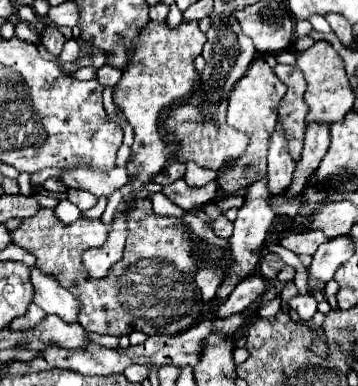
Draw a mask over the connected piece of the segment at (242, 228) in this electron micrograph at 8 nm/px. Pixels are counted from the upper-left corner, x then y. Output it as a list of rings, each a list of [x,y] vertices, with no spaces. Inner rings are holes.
[[[260,178],[260,180],[252,182],[252,184],[248,184],[246,196],[244,196],[244,204],[242,204],[242,208],[238,208],[238,218],[234,220],[234,232],[230,236],[230,254],[232,254],[234,266],[228,270],[224,282],[220,284],[210,310],[214,310],[220,302],[224,302],[228,298],[228,294],[236,288],[238,282],[242,282],[244,278],[248,278],[250,274],[254,274],[256,264],[260,260],[262,244],[266,240],[266,232],[268,232],[270,224],[274,222],[274,218],[276,218],[276,212],[274,212],[272,204],[270,204],[270,190],[266,186],[266,178]]]

